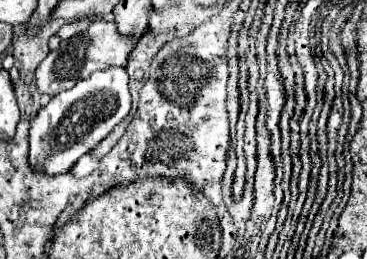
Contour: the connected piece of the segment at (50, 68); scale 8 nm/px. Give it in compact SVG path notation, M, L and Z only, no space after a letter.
M94 20L92 26L88 26L88 30L80 32L78 36L72 36L68 40L60 42L58 50L52 50L38 66L36 70L36 86L42 94L50 94L56 96L62 90L68 90L76 84L76 80L88 78L92 72L96 70L104 70L108 66L124 66L132 54L132 50L136 48L138 38L124 38L118 30L116 30L116 22L108 22L108 20Z

